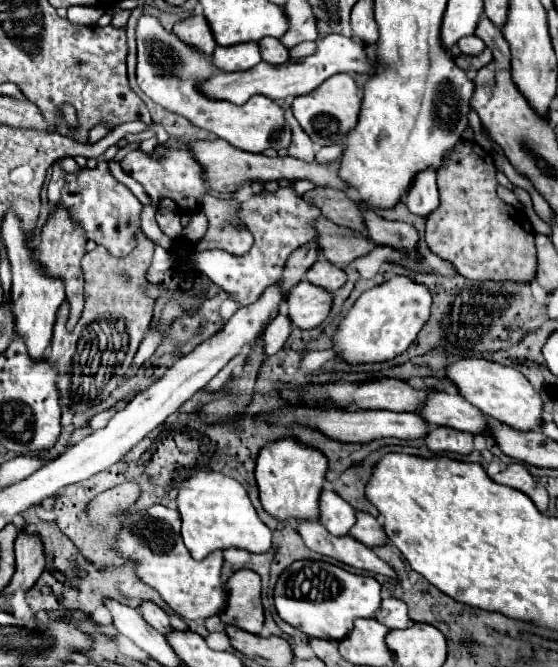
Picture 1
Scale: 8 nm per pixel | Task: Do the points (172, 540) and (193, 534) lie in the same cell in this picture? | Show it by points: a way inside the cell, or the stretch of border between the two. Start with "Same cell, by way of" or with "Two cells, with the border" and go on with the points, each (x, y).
Two cells, with the border (175, 506), (182, 518), (181, 534), (184, 545), (186, 545), (194, 559), (202, 560), (211, 552), (222, 550)

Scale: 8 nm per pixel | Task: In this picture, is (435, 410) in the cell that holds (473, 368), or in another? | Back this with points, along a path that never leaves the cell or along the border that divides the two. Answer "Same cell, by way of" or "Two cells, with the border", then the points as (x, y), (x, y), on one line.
Two cells, with the border (459, 393), (466, 401), (480, 409), (487, 417), (487, 420), (492, 423)

